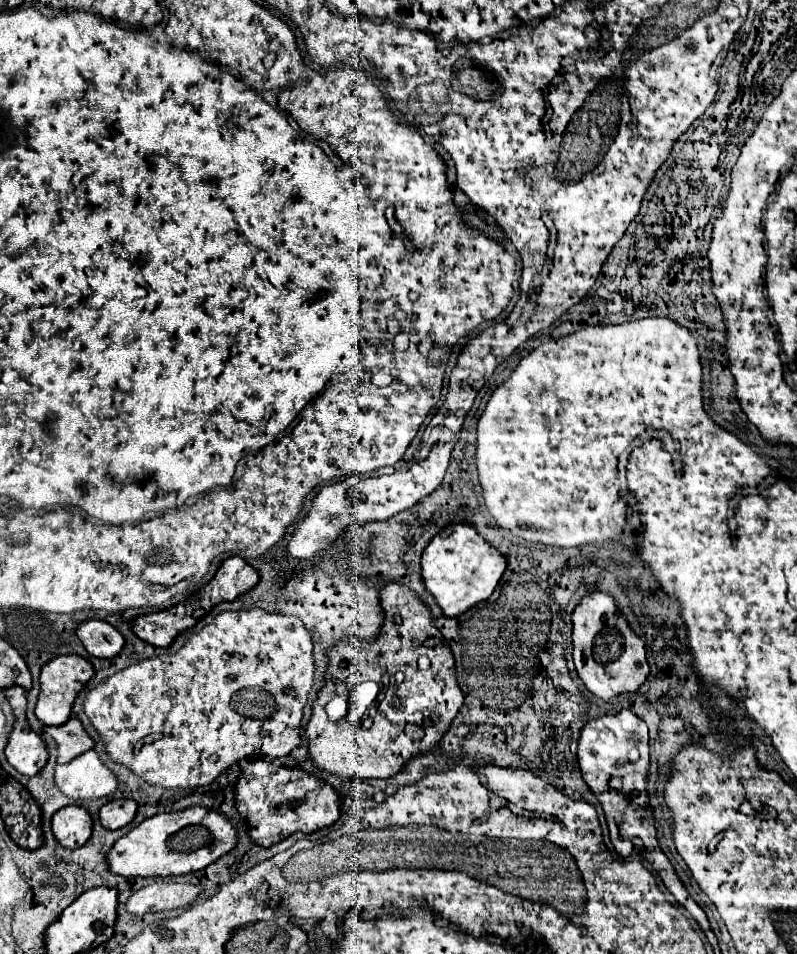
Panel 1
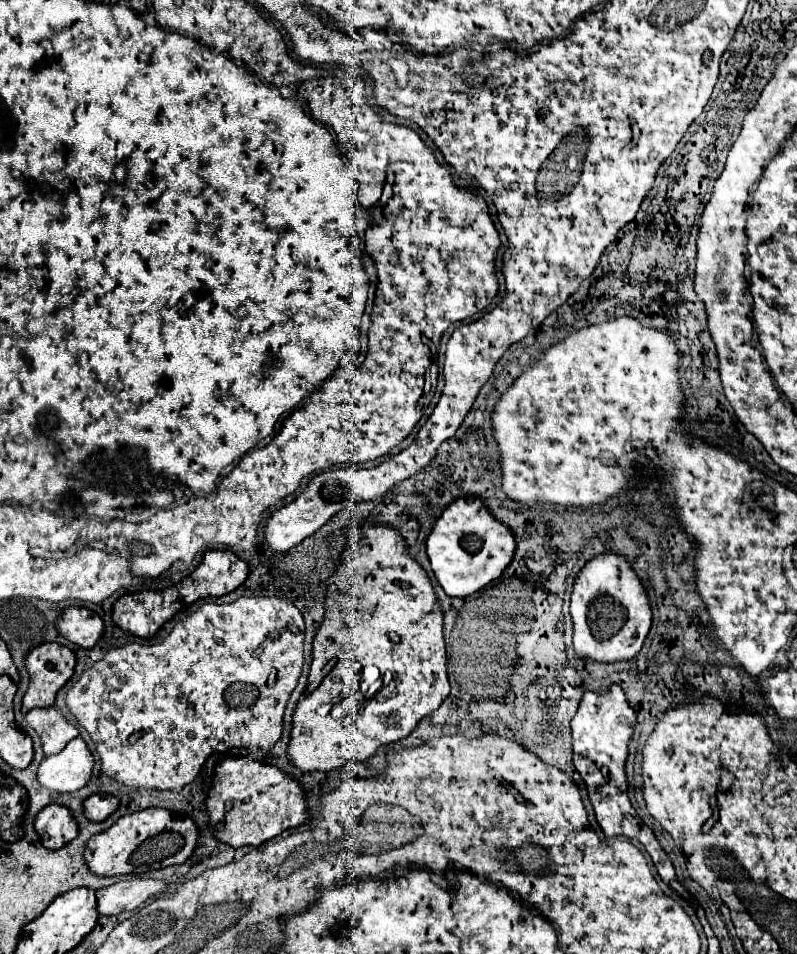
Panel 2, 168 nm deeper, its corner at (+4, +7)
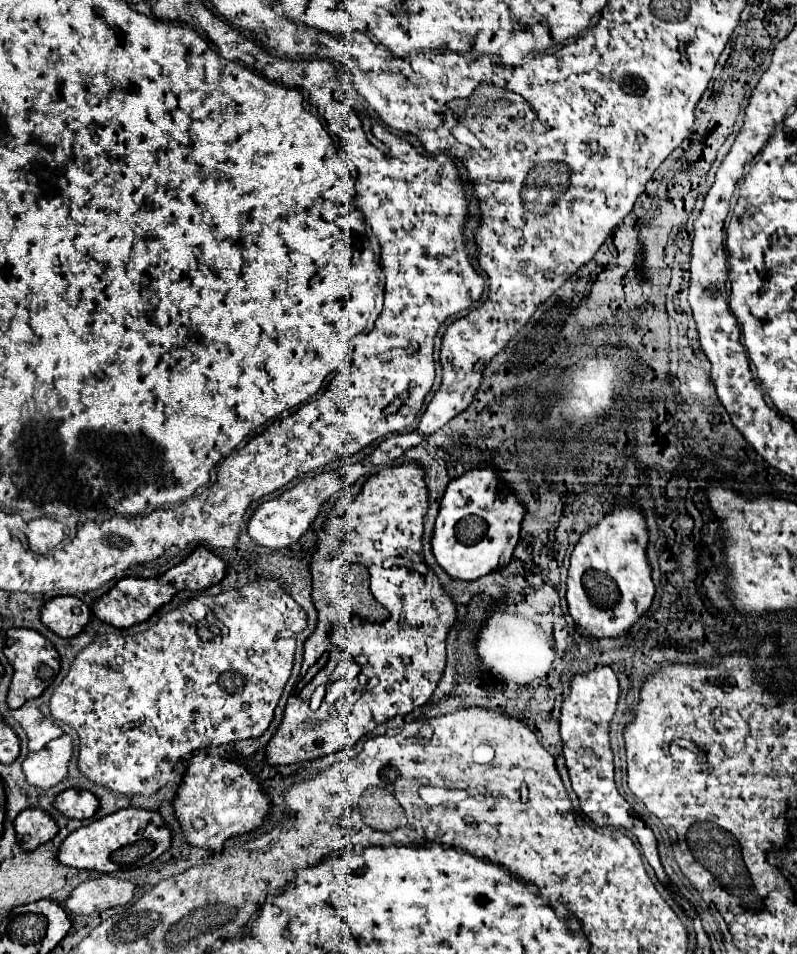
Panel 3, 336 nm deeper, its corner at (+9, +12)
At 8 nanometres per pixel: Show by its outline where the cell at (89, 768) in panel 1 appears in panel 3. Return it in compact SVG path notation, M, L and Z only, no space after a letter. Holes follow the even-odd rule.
M61 735L37 753L29 753L23 761L23 773L29 785L51 789L69 775L69 761L73 757L73 737Z

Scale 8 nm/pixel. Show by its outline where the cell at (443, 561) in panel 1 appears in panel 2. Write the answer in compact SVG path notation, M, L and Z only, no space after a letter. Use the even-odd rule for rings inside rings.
M460 496L448 504L428 536L428 558L436 580L448 596L470 596L500 578L512 562L516 540L512 530L498 522L478 496Z

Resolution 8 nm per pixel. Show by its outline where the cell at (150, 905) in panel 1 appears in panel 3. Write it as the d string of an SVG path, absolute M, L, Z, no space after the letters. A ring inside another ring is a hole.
M101 875L99 879L89 879L73 889L65 901L65 909L73 915L91 915L95 911L105 911L129 903L135 895L135 889L137 885L133 881Z

